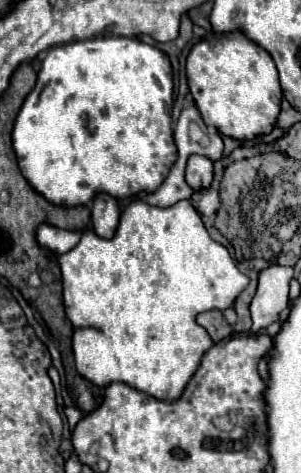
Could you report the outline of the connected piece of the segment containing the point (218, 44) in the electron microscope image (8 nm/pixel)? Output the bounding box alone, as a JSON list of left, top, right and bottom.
[187,29,283,139]

